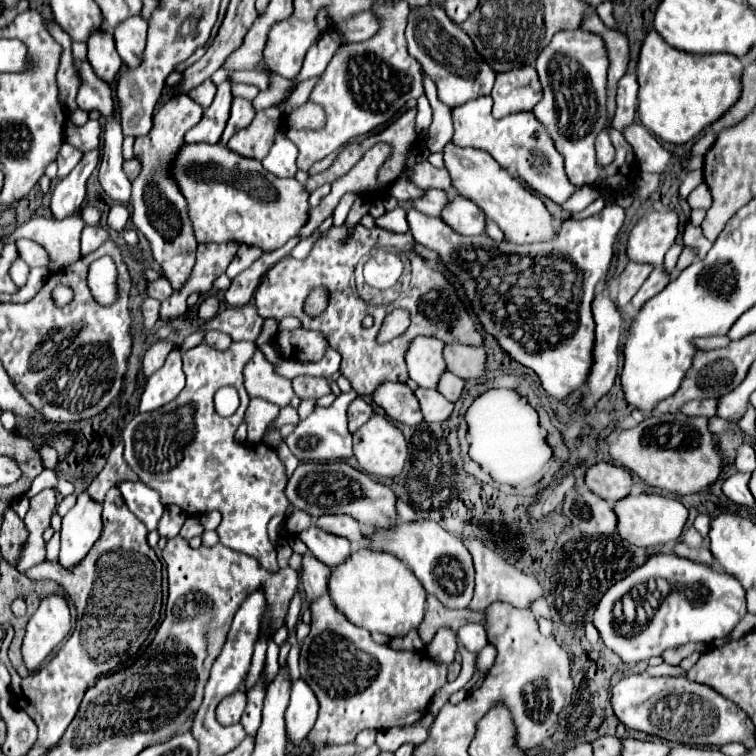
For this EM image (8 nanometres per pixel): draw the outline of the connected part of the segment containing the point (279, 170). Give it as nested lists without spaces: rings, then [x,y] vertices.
[[[276,134],[276,140],[274,140],[274,146],[270,150],[270,154],[262,160],[264,168],[268,172],[272,172],[274,176],[280,176],[280,178],[292,178],[296,172],[298,172],[298,166],[296,166],[296,158],[298,158],[298,150],[296,146],[284,136],[284,134]]]

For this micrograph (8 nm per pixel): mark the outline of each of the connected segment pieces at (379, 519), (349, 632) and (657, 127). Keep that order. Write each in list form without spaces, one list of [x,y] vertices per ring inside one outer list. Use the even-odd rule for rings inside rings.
[[[304,462],[300,464],[286,486],[286,498],[298,510],[308,512],[312,518],[322,514],[348,514],[356,518],[360,524],[370,526],[392,526],[396,524],[396,508],[394,508],[394,492],[356,470],[348,462]]]
[[[322,596],[310,606],[312,610],[312,630],[310,636],[302,642],[300,652],[300,674],[304,682],[314,690],[320,712],[318,720],[308,734],[308,740],[314,748],[326,744],[348,744],[354,742],[356,734],[364,728],[388,730],[394,726],[410,726],[418,722],[426,710],[432,696],[446,684],[448,664],[434,662],[432,658],[418,652],[396,652],[390,646],[380,646],[370,638],[370,632],[354,626],[348,618],[334,606],[330,596]]]
[[[656,30],[642,42],[638,60],[640,122],[660,140],[682,146],[722,118],[742,94],[742,60],[732,54],[688,54],[668,46]]]

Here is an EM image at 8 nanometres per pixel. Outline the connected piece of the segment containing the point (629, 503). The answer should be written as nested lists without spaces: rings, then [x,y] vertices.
[[[640,494],[624,498],[614,504],[614,512],[618,516],[618,534],[630,544],[644,548],[678,542],[688,518],[688,510],[678,500],[664,498],[658,494]]]

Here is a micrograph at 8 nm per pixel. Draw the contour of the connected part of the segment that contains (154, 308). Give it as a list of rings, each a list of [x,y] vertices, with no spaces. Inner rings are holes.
[[[146,298],[142,304],[142,312],[144,312],[144,328],[152,330],[160,318],[160,302],[154,298]]]

